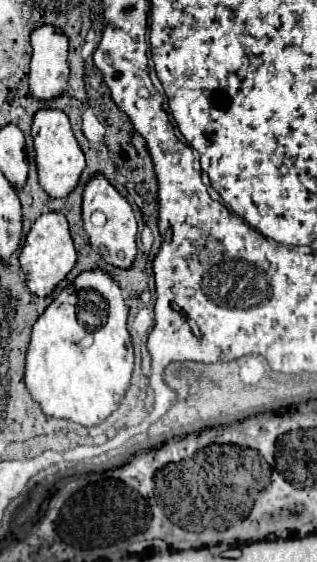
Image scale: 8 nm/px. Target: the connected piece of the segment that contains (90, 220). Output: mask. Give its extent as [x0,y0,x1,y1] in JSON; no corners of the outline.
[83,174,137,268]

